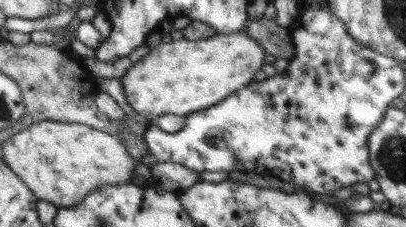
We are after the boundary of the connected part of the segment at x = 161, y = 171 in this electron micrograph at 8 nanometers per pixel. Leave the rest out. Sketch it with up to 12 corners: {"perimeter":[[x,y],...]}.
{"perimeter":[[157,163],[155,182],[179,193],[200,181],[199,173],[176,163]]}

